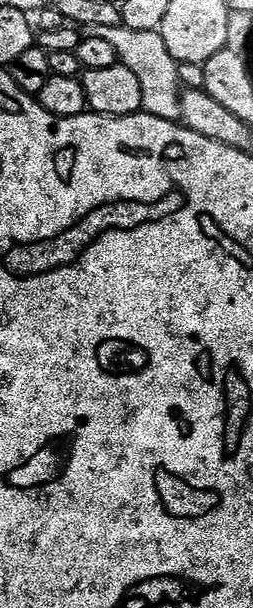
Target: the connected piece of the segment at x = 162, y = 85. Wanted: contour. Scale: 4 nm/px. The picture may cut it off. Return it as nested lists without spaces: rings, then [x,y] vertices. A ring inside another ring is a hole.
[[[121,24],[116,26],[96,26],[92,30],[96,38],[104,38],[104,42],[112,45],[116,50],[119,61],[132,74],[136,74],[140,81],[140,94],[142,95],[142,111],[152,114],[156,118],[164,118],[175,122],[182,119],[182,79],[178,76],[178,61],[168,54],[168,46],[164,46],[161,31],[128,30]]]

